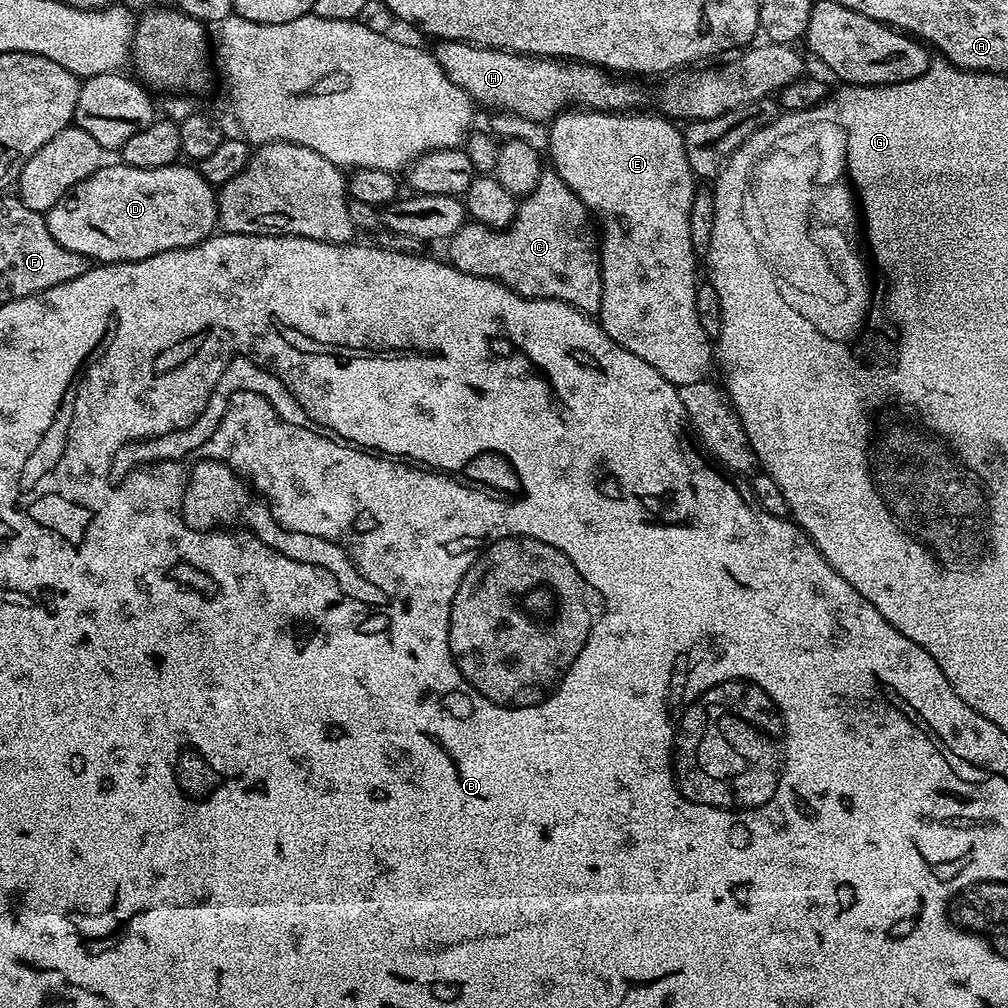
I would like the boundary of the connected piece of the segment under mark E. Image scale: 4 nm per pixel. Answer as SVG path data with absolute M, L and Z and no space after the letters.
M565 110L551 121L550 128L552 133L549 134L548 140L552 143L552 164L551 167L559 173L560 177L566 182L566 186L570 186L576 197L582 201L587 208L589 208L593 217L600 216L599 227L602 229L602 239L600 240L600 269L602 270L602 306L598 313L598 323L606 330L606 334L610 334L610 338L614 338L614 342L618 342L618 346L622 346L626 350L630 350L630 354L638 354L638 358L642 358L642 362L650 362L650 366L654 366L654 370L658 370L658 374L662 374L662 378L666 378L674 385L689 384L690 382L698 382L705 379L709 375L708 372L711 368L714 368L714 344L710 337L706 334L706 330L702 330L702 325L698 323L698 310L694 310L694 298L696 297L696 286L698 283L698 277L696 277L696 263L698 263L698 257L694 246L692 245L692 239L690 238L690 208L692 200L695 198L696 191L698 189L697 177L692 175L692 167L690 162L686 158L686 146L684 145L683 131L678 127L671 119L660 116L632 116L636 114L613 114L610 112L597 112L595 110Z

